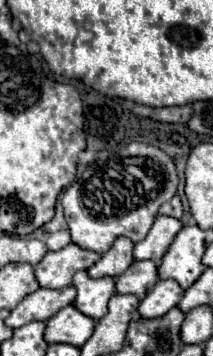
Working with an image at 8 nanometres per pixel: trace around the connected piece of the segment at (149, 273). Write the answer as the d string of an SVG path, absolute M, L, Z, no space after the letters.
M134 260L130 268L118 276L116 292L134 294L140 300L152 290L152 284L158 280L158 264L154 260Z

